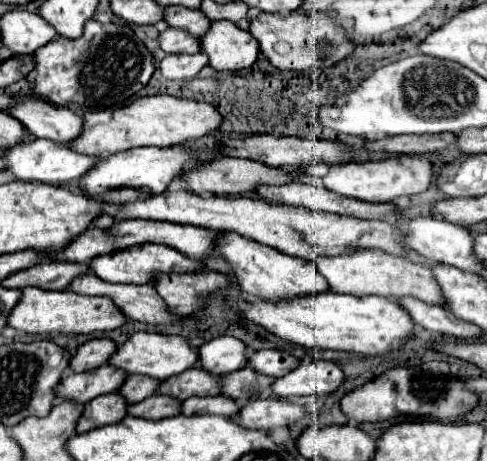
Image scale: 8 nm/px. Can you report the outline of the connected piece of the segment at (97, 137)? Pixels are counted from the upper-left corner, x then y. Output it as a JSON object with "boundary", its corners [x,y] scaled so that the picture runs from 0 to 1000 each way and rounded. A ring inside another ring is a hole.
{"boundary":[[[300,208],[275,217],[267,230],[251,230],[238,239],[193,239],[172,243],[172,278],[152,308],[140,308],[152,330],[181,338],[226,338],[246,325],[287,321],[287,317],[324,317],[345,321],[382,304],[402,304],[427,286],[439,286],[452,273],[452,247],[435,226],[370,217],[357,208]]]}

